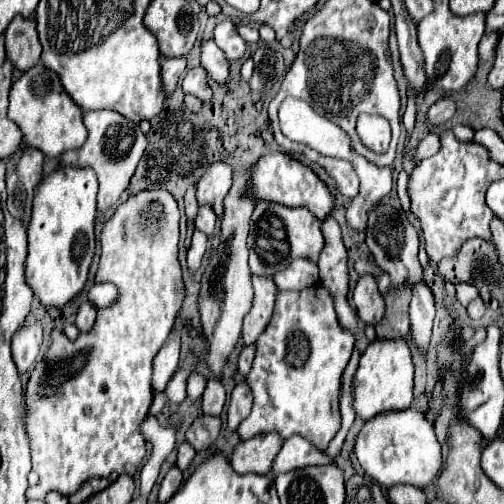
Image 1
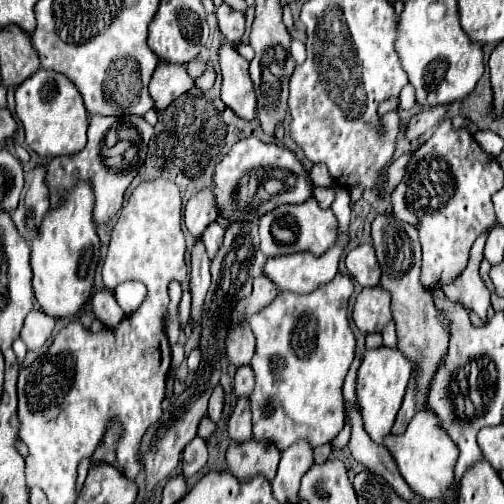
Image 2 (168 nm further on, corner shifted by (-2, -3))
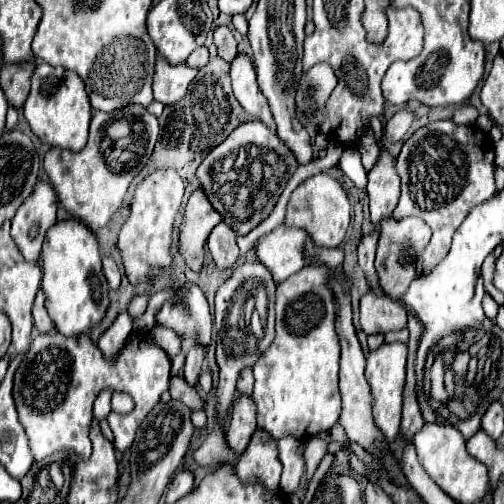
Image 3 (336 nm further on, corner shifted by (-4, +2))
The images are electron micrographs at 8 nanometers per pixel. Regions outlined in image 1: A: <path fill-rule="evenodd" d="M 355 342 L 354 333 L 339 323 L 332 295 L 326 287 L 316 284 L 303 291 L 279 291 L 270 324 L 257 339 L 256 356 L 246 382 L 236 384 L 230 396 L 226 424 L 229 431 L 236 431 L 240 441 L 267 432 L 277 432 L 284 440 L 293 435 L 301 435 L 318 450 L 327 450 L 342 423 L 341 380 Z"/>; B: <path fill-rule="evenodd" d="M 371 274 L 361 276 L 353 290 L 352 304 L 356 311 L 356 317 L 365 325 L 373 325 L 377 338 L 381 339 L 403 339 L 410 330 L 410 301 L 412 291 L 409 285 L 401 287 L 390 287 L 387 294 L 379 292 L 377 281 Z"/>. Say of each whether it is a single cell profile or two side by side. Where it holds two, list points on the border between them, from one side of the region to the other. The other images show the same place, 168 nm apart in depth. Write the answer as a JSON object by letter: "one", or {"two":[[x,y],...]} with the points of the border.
{"A":{"two":[[245,383],[250,387],[251,391],[251,409],[238,424],[236,430]]},"B":{"two":[[383,295],[383,314],[374,327]]}}

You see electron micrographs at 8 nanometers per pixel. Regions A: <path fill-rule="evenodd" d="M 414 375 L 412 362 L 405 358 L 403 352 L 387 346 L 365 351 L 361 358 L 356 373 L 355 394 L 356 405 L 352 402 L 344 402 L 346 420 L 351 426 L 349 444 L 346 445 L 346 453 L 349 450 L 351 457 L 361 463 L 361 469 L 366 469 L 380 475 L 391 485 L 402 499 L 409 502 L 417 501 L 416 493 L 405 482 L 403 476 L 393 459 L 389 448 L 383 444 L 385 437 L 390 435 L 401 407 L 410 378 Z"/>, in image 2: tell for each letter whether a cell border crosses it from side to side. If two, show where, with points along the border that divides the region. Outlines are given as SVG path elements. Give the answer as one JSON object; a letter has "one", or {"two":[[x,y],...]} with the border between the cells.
{"A":{"two":[[356,404],[365,430],[377,442],[382,443]]}}

